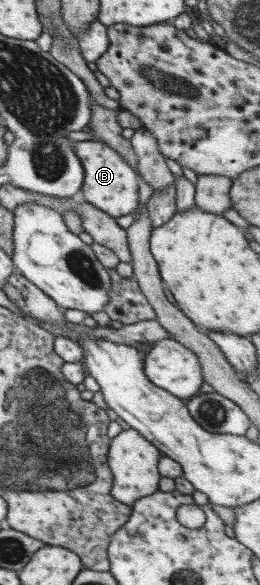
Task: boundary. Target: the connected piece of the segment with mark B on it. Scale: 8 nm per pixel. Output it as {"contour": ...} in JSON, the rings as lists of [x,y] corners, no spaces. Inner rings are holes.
{"contour":[[[98,140],[74,142],[72,151],[83,167],[83,182],[78,195],[80,199],[113,218],[136,211],[138,175],[119,153]]]}

